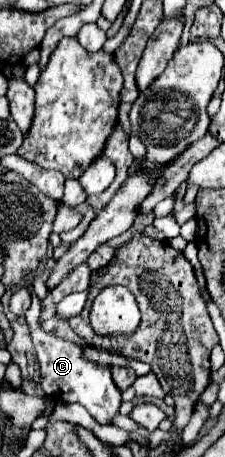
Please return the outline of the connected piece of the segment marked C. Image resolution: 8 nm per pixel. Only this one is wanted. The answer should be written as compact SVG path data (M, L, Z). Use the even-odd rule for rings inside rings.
M27 283L27 289L31 293L31 307L27 309L27 323L31 329L37 361L39 361L39 373L41 373L41 389L49 399L55 401L67 401L67 403L79 403L83 405L101 425L109 423L111 417L119 413L121 405L121 391L115 387L111 379L111 369L109 367L99 367L83 357L83 347L69 343L65 339L59 339L55 335L49 335L41 329L39 325L39 309L41 309L41 299L35 295L31 283Z

